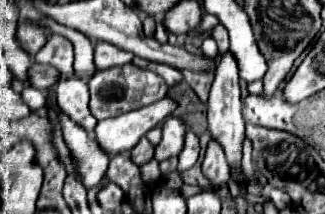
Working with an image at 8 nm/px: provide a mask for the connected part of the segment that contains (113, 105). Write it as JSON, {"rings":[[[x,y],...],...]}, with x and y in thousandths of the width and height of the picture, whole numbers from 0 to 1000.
{"rings":[[[382,299],[382,308],[345,308],[345,318],[326,318],[326,327],[302,327],[277,364],[271,402],[277,402],[277,523],[295,542],[295,561],[345,551],[357,533],[455,495],[480,467],[498,467],[517,430],[517,402],[505,393],[498,364],[486,364],[486,346],[474,346],[468,327],[437,327],[412,299]]]}

